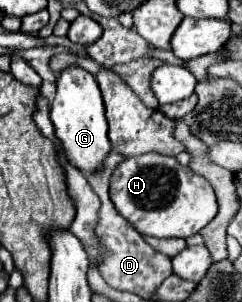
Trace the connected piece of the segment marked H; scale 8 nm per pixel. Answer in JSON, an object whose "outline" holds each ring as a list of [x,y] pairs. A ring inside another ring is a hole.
{"outline":[[[160,153],[124,159],[110,177],[110,199],[128,223],[148,237],[190,237],[208,225],[218,211],[212,185],[174,157]]]}

